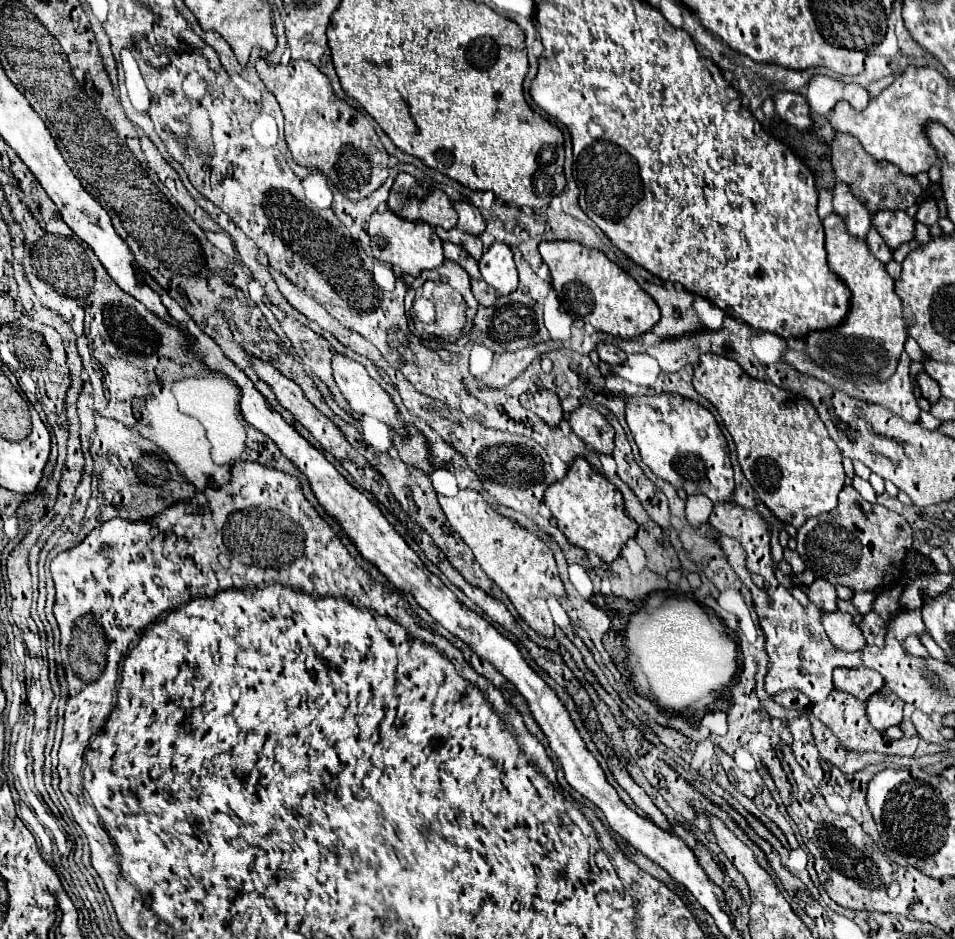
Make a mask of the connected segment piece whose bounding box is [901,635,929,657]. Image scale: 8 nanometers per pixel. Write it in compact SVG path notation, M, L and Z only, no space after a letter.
M907 637L903 643L903 649L909 653L909 655L917 655L917 657L927 657L929 653L927 653L927 649L921 645L921 641L917 639L917 637Z

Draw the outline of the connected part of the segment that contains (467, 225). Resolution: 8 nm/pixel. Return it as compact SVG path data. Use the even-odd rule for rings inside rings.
M457 201L453 203L457 215L459 215L459 221L457 221L457 227L473 237L479 237L481 231L485 229L485 221L481 217L481 211L469 203L469 201Z

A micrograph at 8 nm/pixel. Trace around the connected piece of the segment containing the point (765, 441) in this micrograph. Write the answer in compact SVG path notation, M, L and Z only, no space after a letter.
M705 353L695 367L695 391L721 415L737 449L739 465L757 497L781 519L801 527L809 517L837 507L845 473L841 453L829 437L815 405L793 391L747 375L733 359Z

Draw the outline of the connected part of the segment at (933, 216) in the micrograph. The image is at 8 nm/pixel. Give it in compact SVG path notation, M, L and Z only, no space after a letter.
M929 199L929 201L921 203L921 205L919 205L919 209L917 209L915 219L917 219L917 221L921 221L921 223L925 223L925 225L935 225L935 223L937 223L937 219L939 219L937 203L935 203L933 199Z

